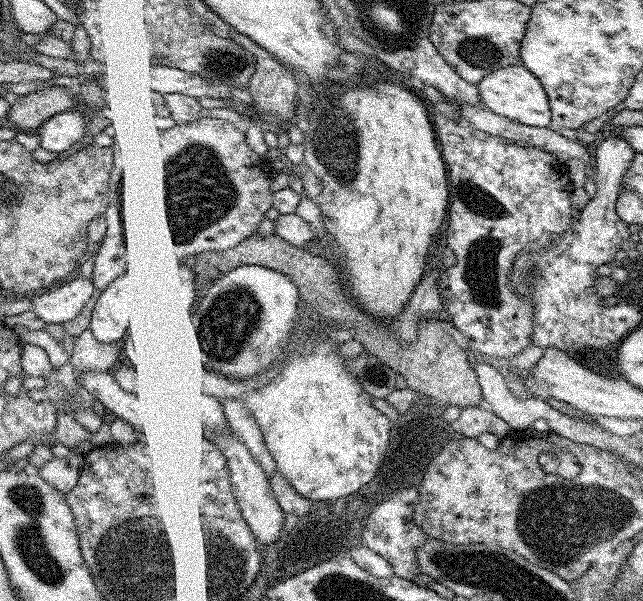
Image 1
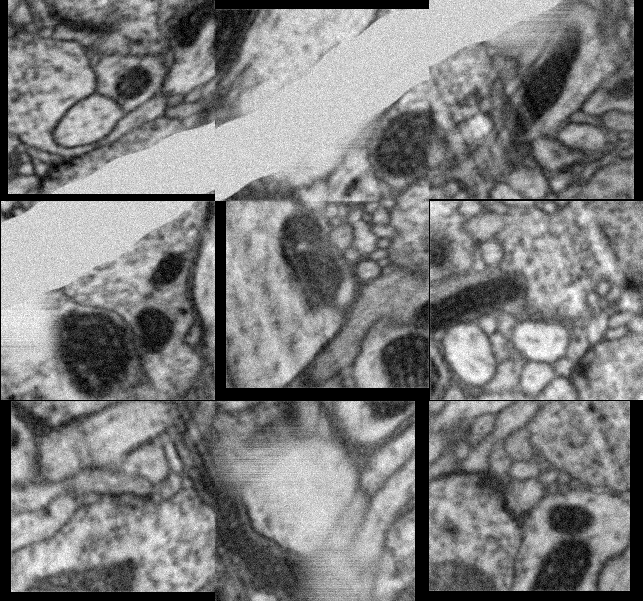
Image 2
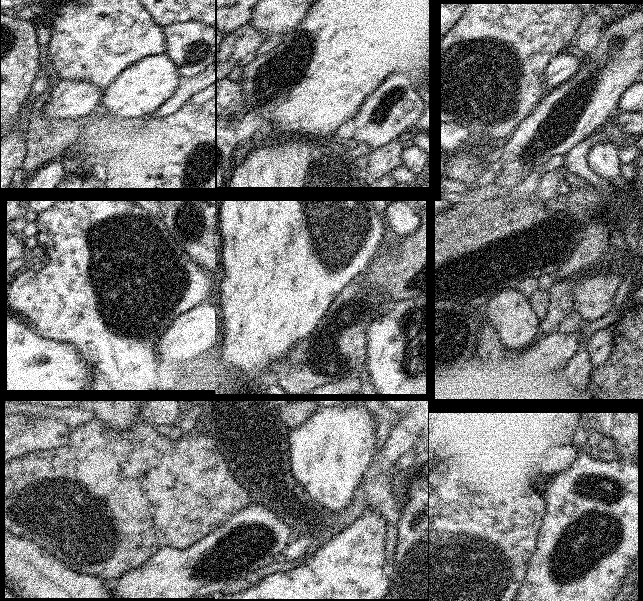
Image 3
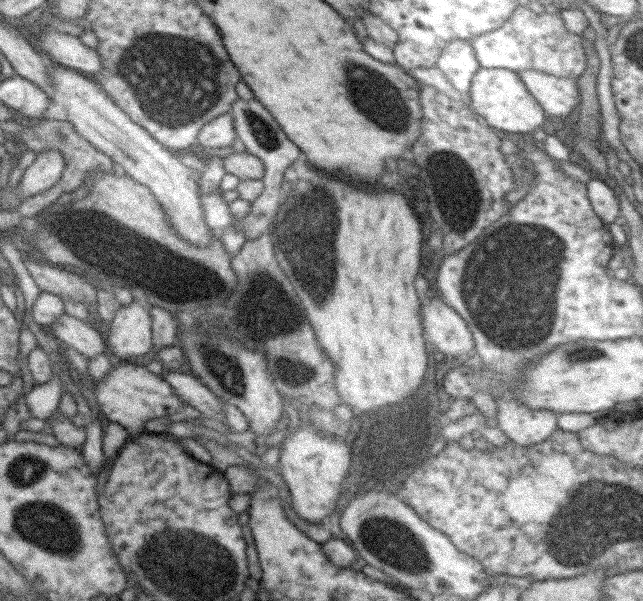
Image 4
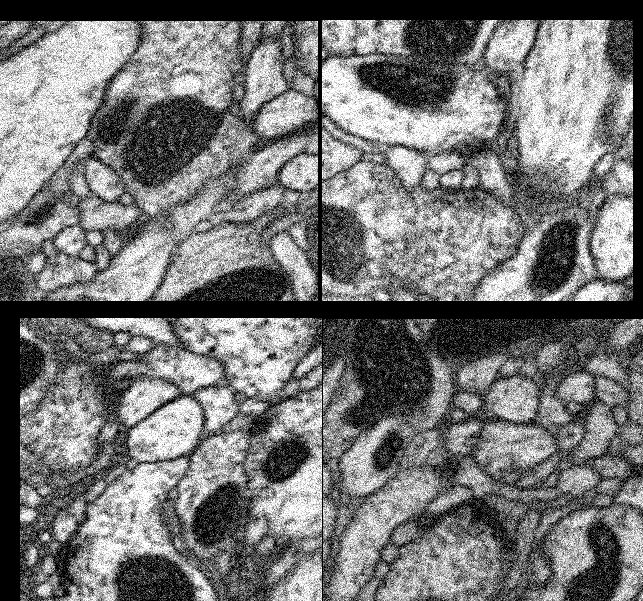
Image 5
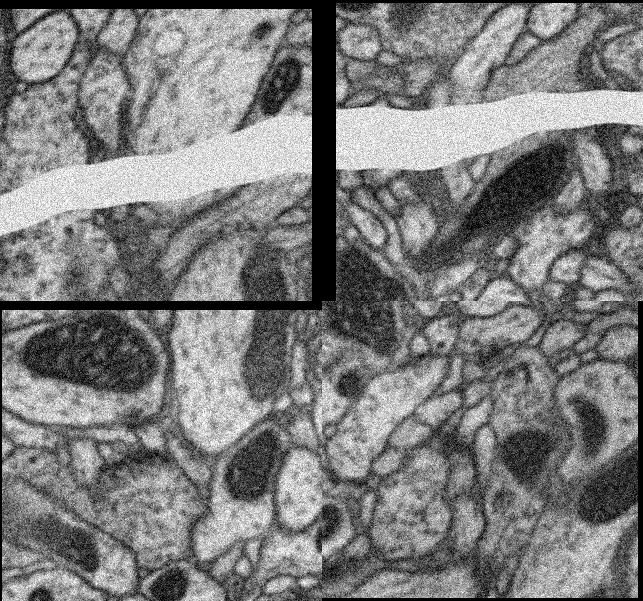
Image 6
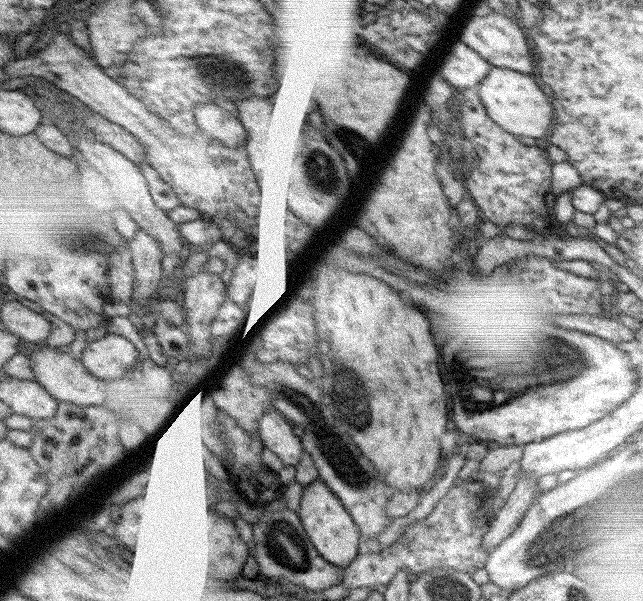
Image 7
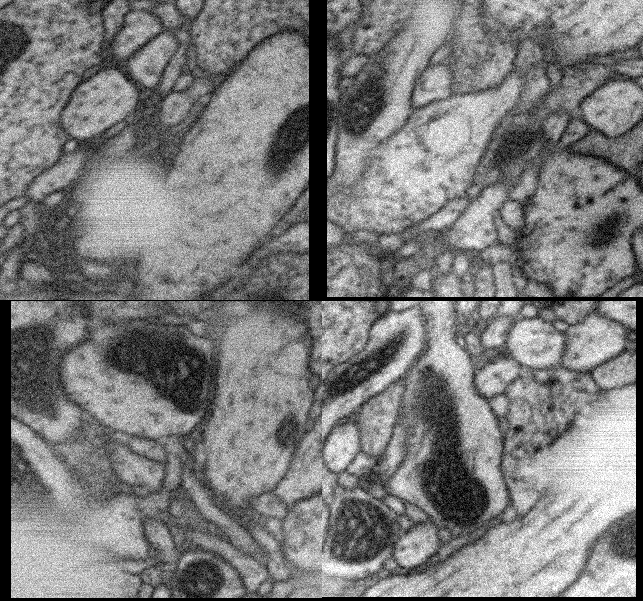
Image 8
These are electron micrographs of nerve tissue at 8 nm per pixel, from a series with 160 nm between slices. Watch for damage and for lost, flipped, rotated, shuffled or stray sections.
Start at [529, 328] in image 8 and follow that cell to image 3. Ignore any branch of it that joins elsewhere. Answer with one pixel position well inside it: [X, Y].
[516, 323]

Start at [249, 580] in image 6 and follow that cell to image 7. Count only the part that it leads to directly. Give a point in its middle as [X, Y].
[282, 551]

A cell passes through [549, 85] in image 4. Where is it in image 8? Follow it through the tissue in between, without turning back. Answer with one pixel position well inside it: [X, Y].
[140, 27]

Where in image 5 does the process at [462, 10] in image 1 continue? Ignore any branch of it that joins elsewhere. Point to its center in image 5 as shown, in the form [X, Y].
[221, 408]

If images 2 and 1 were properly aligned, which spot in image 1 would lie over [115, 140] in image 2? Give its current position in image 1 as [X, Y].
[493, 121]

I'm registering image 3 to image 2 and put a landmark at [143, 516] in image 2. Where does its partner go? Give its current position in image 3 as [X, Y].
[158, 447]

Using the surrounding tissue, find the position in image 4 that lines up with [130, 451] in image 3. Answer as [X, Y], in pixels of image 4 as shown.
[517, 454]

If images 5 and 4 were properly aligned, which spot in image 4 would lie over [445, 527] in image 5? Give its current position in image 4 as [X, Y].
[182, 471]

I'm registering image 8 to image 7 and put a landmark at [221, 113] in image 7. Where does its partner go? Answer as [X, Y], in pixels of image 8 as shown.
[425, 92]

